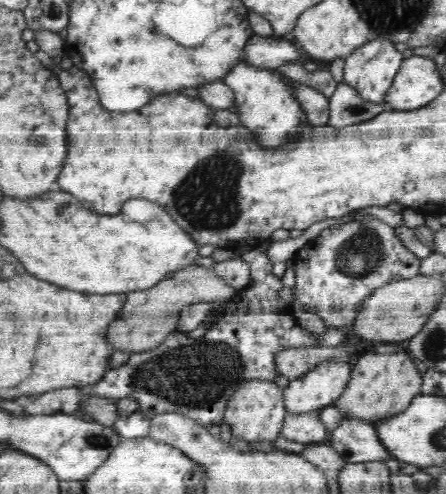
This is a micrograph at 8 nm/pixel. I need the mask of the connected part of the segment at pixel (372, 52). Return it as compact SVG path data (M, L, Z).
M378 38L356 48L345 58L343 82L355 88L360 98L374 104L386 104L386 92L390 90L404 60L402 53L398 52L394 45L389 39Z

